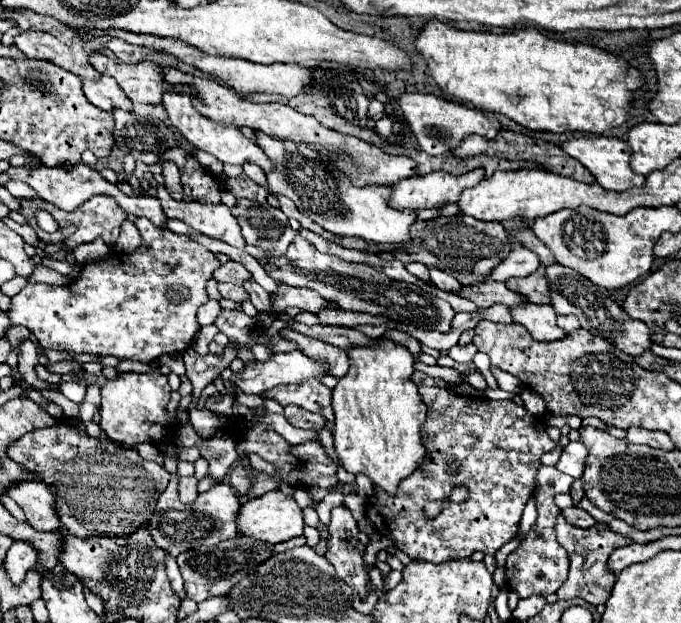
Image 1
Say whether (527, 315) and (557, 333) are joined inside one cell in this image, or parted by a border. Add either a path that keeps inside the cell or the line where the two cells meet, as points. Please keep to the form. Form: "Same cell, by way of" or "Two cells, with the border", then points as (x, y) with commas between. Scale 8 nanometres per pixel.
Same cell, by way of (541, 322)

